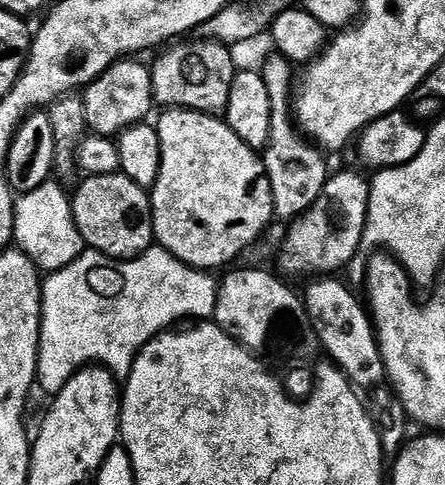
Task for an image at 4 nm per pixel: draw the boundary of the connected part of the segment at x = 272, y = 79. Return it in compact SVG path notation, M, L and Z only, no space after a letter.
M274 56L268 60L264 66L261 66L261 73L265 82L265 88L269 90L270 98L270 141L267 145L267 151L264 153L264 166L267 172L267 179L270 182L270 190L273 192L274 208L276 217L285 222L292 221L305 213L319 199L325 191L325 185L329 182L329 171L323 157L324 153L304 137L295 137L297 132L296 123L293 121L293 90L291 94L291 70L286 58Z

